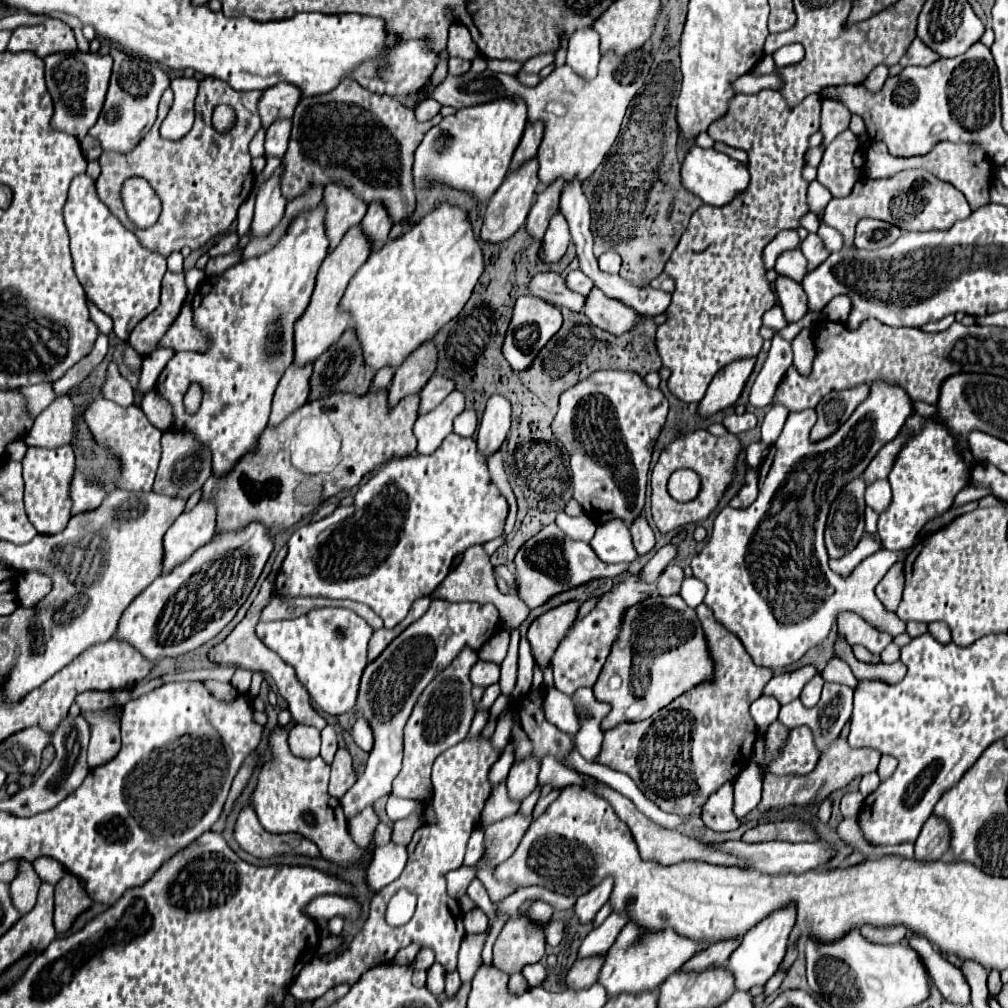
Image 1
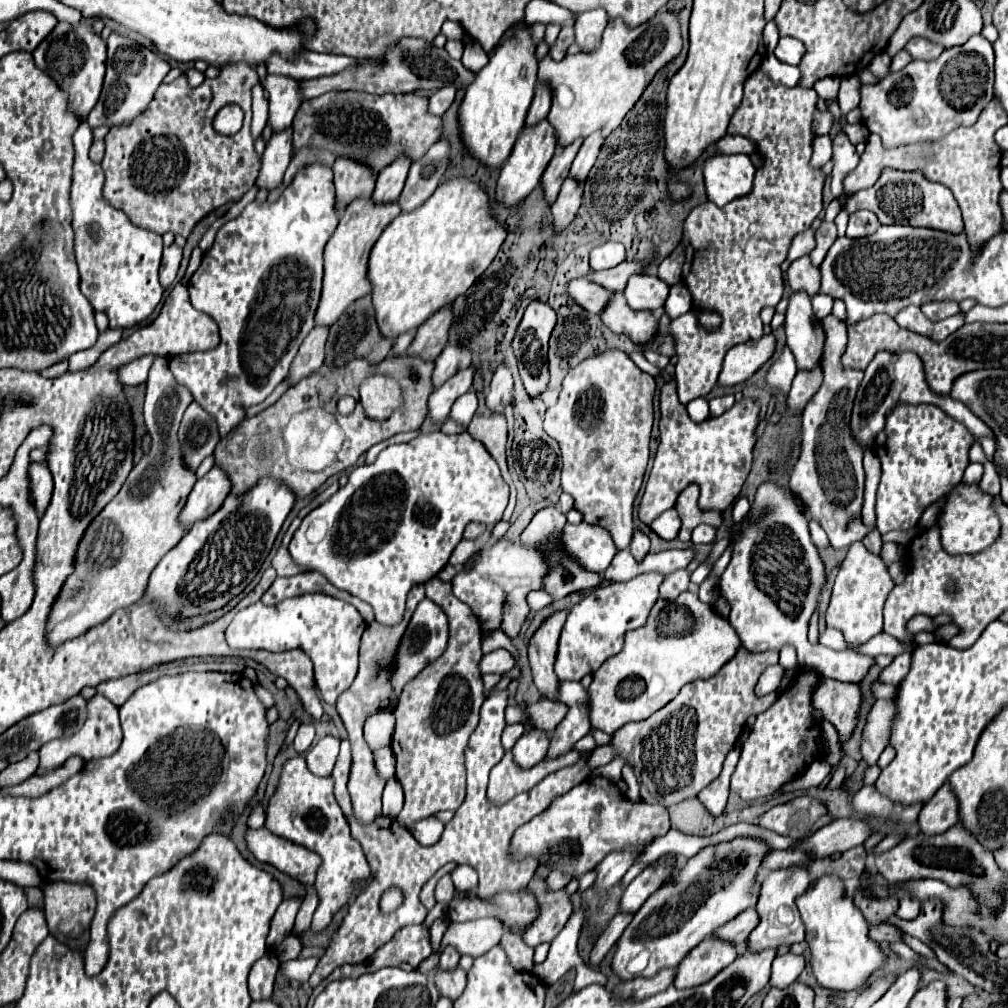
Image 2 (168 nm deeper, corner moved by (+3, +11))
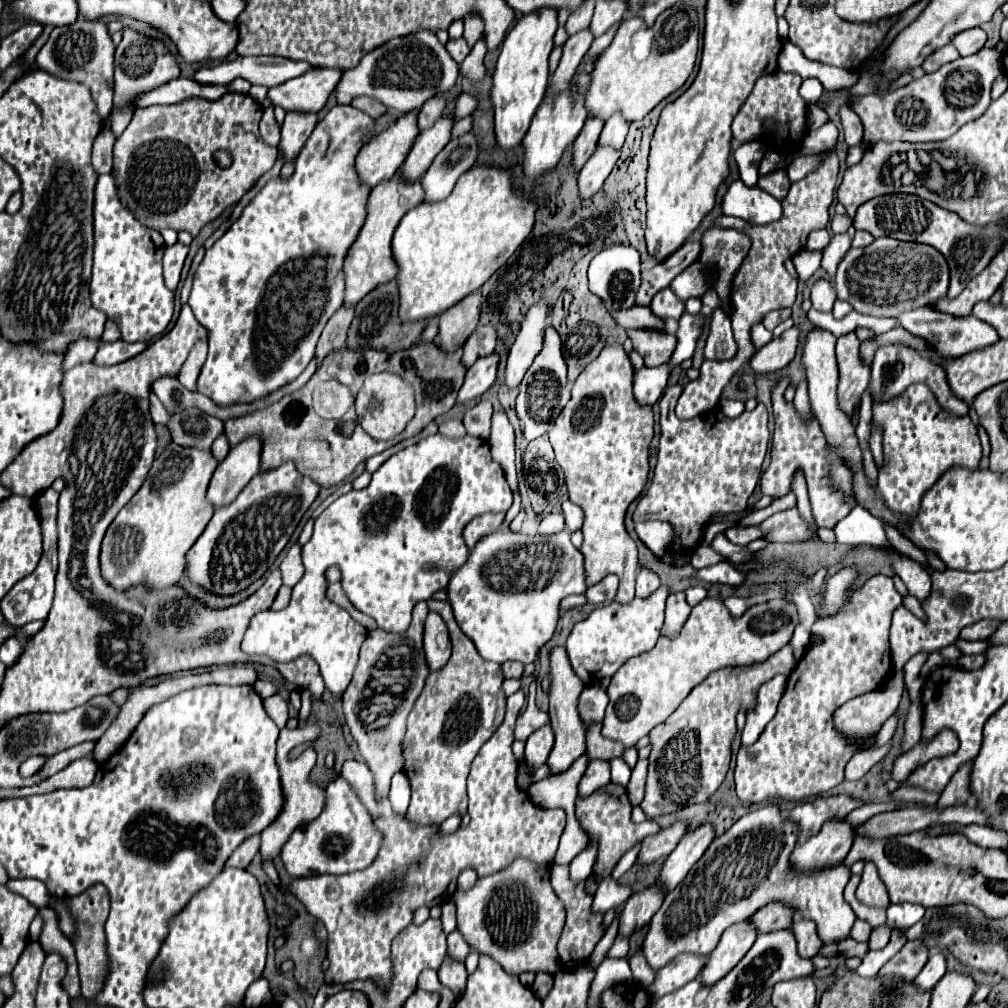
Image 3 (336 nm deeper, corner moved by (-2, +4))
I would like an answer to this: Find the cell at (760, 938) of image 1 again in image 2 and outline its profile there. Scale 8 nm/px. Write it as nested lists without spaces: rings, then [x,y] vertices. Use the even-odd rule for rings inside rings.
[[[781,868],[781,870],[773,870],[765,876],[765,880],[761,884],[759,902],[757,902],[757,912],[761,916],[761,922],[755,928],[755,932],[751,932],[751,936],[747,940],[747,948],[759,952],[765,948],[779,948],[783,944],[805,942],[805,926],[801,922],[799,910],[795,908],[795,896],[801,896],[809,888],[809,882],[811,882],[811,878],[805,868],[799,868],[795,872],[791,868]]]

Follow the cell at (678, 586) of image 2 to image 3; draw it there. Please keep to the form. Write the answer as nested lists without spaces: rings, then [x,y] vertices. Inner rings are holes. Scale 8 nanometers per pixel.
[[[684,591],[672,593],[666,601],[666,621],[662,627],[662,635],[670,635],[670,637],[676,635],[680,631],[680,627],[684,625],[684,621],[688,619],[690,611],[692,611],[692,607],[688,605]]]

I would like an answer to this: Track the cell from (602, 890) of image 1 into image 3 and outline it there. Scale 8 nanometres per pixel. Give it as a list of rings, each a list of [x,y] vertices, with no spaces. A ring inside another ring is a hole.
[[[674,823],[670,829],[662,829],[658,835],[644,839],[636,863],[648,865],[648,863],[654,863],[662,857],[668,857],[674,851],[676,843],[682,839],[684,829],[686,829],[684,823]]]

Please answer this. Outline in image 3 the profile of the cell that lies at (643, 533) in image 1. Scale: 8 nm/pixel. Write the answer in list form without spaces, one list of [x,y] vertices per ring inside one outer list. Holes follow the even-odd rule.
[[[640,567],[638,579],[636,579],[636,595],[638,597],[648,597],[652,591],[660,587],[660,579],[656,573],[652,573],[648,567]]]

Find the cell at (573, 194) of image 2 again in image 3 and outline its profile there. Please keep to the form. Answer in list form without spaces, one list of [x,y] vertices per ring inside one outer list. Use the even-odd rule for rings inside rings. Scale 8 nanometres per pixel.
[[[598,147],[592,153],[588,163],[578,173],[580,199],[590,199],[596,191],[602,189],[602,183],[610,175],[610,171],[614,169],[618,155],[620,155],[620,151],[614,151],[610,147]]]

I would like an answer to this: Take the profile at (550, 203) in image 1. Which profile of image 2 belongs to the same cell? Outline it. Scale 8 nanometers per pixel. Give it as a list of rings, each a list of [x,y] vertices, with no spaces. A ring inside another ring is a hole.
[[[577,138],[575,142],[567,144],[565,148],[561,148],[549,162],[543,178],[541,178],[541,186],[545,190],[545,196],[547,196],[547,202],[553,204],[557,194],[559,194],[559,188],[563,184],[563,180],[567,178],[569,174],[569,168],[571,168],[571,162],[575,160],[579,148],[583,144],[583,138]]]

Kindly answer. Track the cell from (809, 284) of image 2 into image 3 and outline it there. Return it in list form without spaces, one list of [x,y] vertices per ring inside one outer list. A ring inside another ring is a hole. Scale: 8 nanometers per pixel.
[[[818,279],[810,289],[810,301],[816,311],[832,311],[832,305],[836,301],[832,283],[826,279]]]

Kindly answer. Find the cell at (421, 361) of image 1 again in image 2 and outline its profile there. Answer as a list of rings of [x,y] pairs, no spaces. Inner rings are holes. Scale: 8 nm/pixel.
[[[451,306],[441,308],[439,312],[435,312],[415,334],[413,344],[409,346],[411,356],[423,356],[423,360],[435,360],[449,338],[449,330],[453,326],[453,310]]]

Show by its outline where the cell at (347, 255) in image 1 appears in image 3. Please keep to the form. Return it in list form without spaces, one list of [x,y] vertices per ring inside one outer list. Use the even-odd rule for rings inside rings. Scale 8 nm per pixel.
[[[398,173],[390,181],[380,183],[370,191],[370,195],[368,195],[368,215],[364,219],[364,225],[362,225],[356,241],[352,243],[352,247],[350,247],[350,251],[344,259],[344,275],[346,275],[344,277],[346,279],[344,307],[354,307],[372,289],[376,289],[378,285],[394,279],[394,275],[398,271],[396,263],[392,263],[394,259],[392,259],[392,249],[390,249],[394,229],[400,223],[400,219],[412,207],[416,207],[422,199],[424,199],[424,191],[422,191],[420,183],[404,183],[404,181],[400,181]],[[360,261],[362,261],[362,269],[360,269]]]

